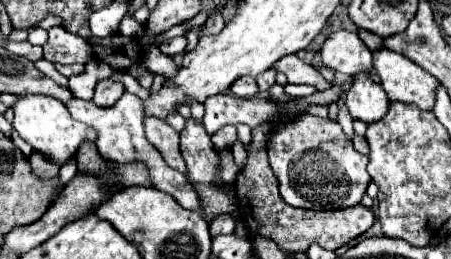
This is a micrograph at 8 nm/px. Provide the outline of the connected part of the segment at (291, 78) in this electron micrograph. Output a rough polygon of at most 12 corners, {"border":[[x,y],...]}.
{"border":[[297,55],[283,57],[273,69],[289,83],[305,83],[319,91],[333,87],[313,65]]}

